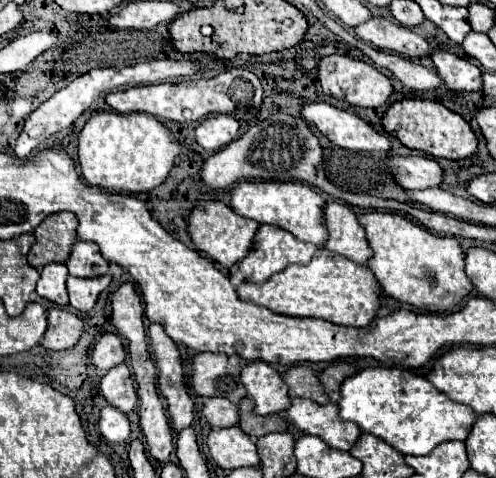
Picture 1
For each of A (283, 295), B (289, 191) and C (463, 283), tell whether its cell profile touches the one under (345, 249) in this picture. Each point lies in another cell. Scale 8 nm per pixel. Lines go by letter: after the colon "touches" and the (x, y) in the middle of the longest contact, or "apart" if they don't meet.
A: touches (344, 256)
B: touches (324, 223)
C: touches (365, 239)

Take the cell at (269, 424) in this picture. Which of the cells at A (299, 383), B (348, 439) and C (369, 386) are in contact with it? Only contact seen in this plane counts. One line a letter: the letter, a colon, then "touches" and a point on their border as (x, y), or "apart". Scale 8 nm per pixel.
A: apart
B: touches (285, 419)
C: apart

